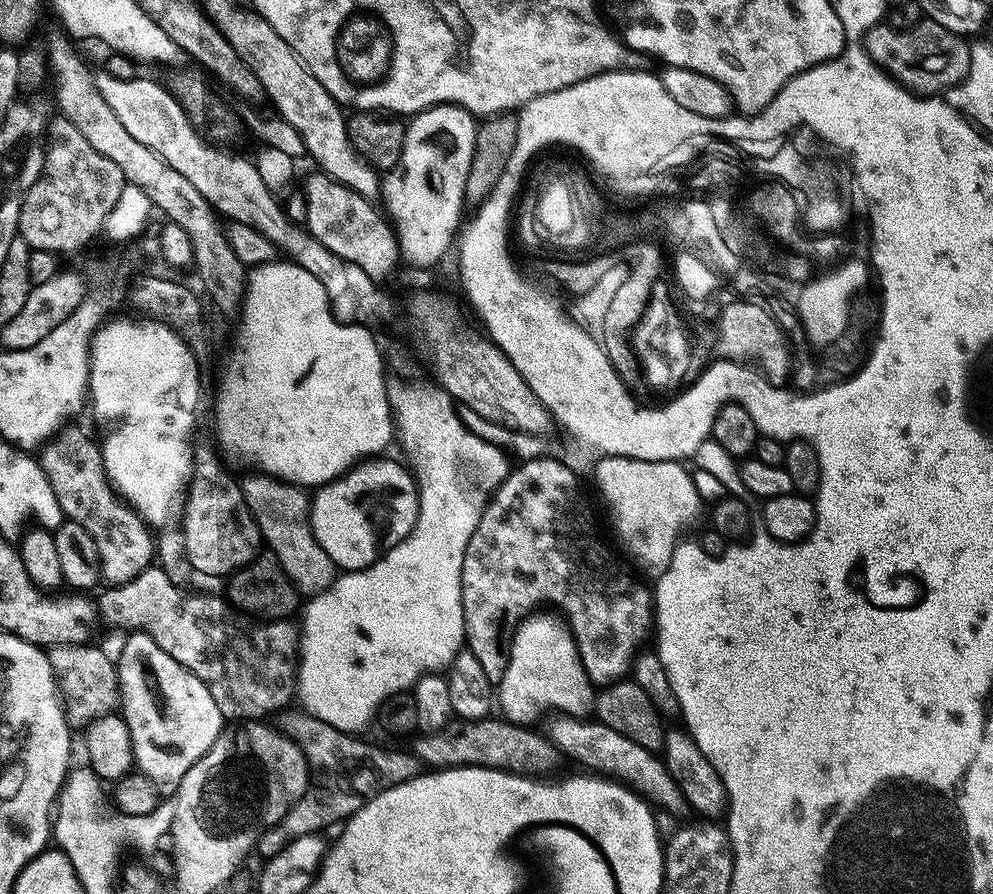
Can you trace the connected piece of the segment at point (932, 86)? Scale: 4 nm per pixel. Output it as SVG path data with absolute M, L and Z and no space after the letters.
M924 18L919 24L901 29L877 22L863 33L862 47L881 72L888 73L909 92L927 98L943 94L964 81L972 57L969 41L964 40L967 39L961 33L946 30L946 26Z

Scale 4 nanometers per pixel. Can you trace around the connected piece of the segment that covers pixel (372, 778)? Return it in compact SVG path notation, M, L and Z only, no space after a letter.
M295 711L282 717L278 727L302 750L315 786L309 787L306 798L294 802L291 810L257 840L255 851L261 852L264 858L278 854L278 850L294 842L294 838L320 834L331 824L339 825L355 814L367 800L402 782L410 782L422 772L422 761L415 751L399 752L396 748L367 744L360 740L364 738L359 735L338 730L330 726L330 722L322 722L306 711Z

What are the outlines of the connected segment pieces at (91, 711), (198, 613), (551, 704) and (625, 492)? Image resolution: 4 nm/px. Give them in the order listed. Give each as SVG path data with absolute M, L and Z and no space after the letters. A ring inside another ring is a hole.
M57 644L53 645L48 652L48 661L51 664L52 672L56 676L57 691L61 696L61 703L64 705L64 717L69 727L87 725L97 716L109 715L119 705L119 684L113 657L109 657L102 649L94 644Z
M150 566L138 578L125 584L105 587L105 592L98 600L98 616L101 621L113 624L116 628L128 628L129 633L144 632L170 658L180 656L180 665L184 668L192 664L192 652L204 652L204 636L200 636L200 628L208 624L204 620L204 594L184 596L181 588L174 586L165 574L163 567Z
M512 633L508 665L498 682L498 708L503 719L521 726L535 725L539 716L556 712L561 717L593 715L597 693L576 654L572 633L567 636L518 636ZM593 691L593 692L592 692Z
M605 455L594 468L621 542L651 578L665 572L682 528L695 516L700 504L696 486L684 467L679 461L640 461Z

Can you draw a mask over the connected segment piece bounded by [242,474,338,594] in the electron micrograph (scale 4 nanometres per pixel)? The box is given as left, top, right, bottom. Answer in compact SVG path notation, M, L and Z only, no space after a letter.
M248 474L242 480L244 501L260 531L263 543L271 555L278 558L282 570L296 585L301 593L315 594L325 592L336 581L338 569L336 564L322 550L322 546L312 533L310 519L310 496L303 487L278 480L267 474Z

